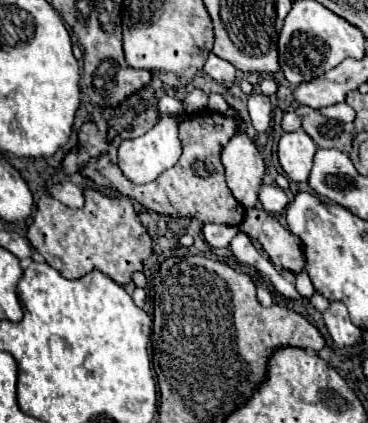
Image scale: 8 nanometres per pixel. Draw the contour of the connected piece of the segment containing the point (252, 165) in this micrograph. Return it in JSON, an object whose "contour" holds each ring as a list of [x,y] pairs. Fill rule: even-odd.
{"contour":[[[233,108],[226,112],[238,122],[238,132],[228,140],[222,148],[220,158],[226,170],[226,184],[232,190],[234,198],[244,208],[254,208],[258,202],[258,190],[264,178],[264,160],[256,150],[254,142],[246,136],[243,122],[238,118]]]}

